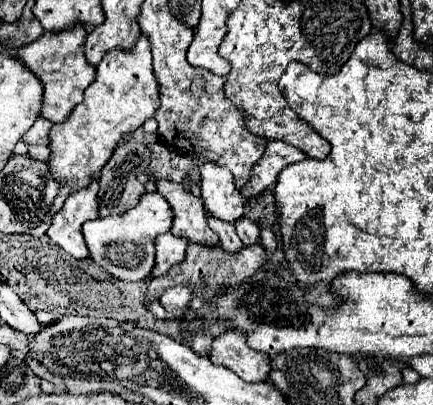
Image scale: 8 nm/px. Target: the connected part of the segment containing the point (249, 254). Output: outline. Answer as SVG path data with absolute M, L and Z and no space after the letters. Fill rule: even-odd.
M189 242L185 260L179 262L179 264L175 264L167 274L159 276L157 280L151 280L149 290L147 290L143 302L147 304L151 300L159 298L165 288L175 286L175 284L181 284L185 280L189 280L195 286L193 296L203 296L205 302L209 302L211 296L213 296L213 292L217 292L217 288L221 288L221 284L239 284L241 280L247 280L249 276L253 276L263 266L265 258L267 258L267 250L265 250L265 246L261 242L251 244L251 246L243 246L241 252L225 252L221 246L205 246L205 244ZM199 280L205 280L205 284L207 284L205 290L201 290Z

